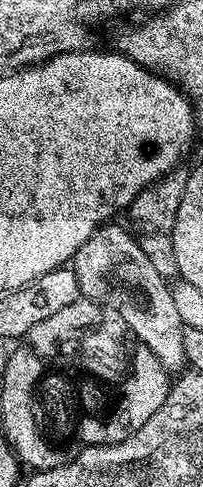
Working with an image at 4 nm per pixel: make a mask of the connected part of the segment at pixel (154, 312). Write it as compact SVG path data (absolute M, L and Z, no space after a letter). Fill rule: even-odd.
M113 221L99 227L73 257L70 266L78 277L80 294L95 303L102 303L116 296L118 311L123 321L136 334L135 342L150 349L150 353L154 353L154 357L164 366L165 371L179 372L185 366L186 349L182 347L185 326L178 317L172 287L151 264L150 257L142 252L137 236L132 236L133 232L127 226L119 227L118 224L119 222ZM132 275L138 275L138 279L142 279L142 287L135 287L133 290L131 286L108 287L111 280L115 284L121 280L131 281ZM136 299L140 300L136 303Z

